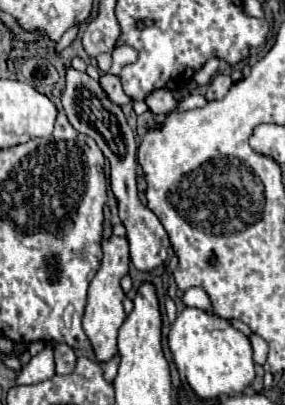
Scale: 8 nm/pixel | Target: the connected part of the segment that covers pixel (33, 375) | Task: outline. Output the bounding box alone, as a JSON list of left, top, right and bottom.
[17,344,55,386]

